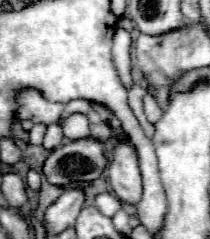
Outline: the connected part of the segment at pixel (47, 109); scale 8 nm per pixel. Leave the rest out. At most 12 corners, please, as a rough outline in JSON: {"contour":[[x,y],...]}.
{"contour":[[36,89],[16,93],[16,119],[54,123],[64,105]]}

